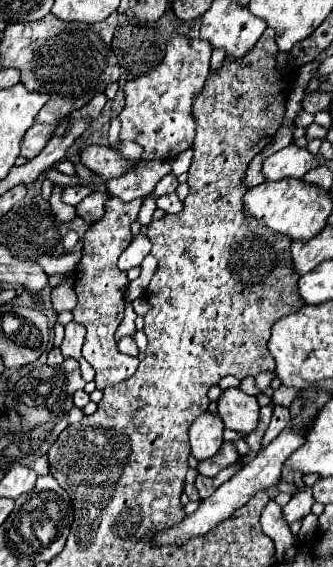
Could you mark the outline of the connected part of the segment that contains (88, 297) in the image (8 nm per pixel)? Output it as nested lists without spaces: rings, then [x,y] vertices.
[[[113,197],[107,203],[107,213],[103,219],[95,225],[91,225],[83,237],[83,257],[75,271],[75,291],[77,291],[77,307],[73,311],[73,321],[87,327],[87,337],[83,345],[83,357],[91,363],[95,369],[95,385],[97,389],[103,389],[109,383],[119,383],[127,377],[131,377],[137,371],[139,359],[119,353],[115,331],[119,323],[123,321],[123,305],[125,305],[125,287],[129,283],[127,273],[119,271],[117,259],[119,253],[127,247],[127,241],[131,241],[131,223],[137,219],[141,209],[141,199],[135,201],[121,201],[119,197]]]

